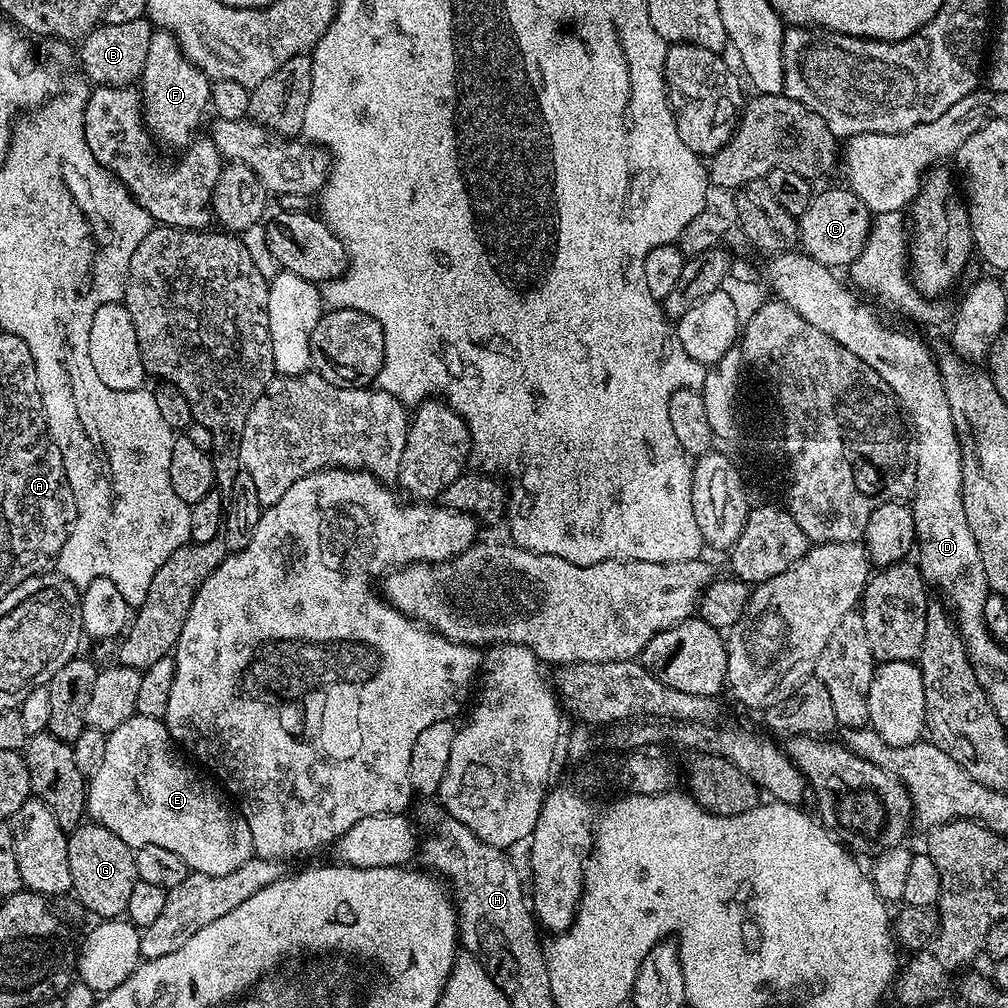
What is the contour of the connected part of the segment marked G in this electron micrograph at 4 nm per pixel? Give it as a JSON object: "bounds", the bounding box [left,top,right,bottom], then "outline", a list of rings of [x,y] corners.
{"bounds":[68,822,136,918],"outline":[[[82,822],[68,833],[68,857],[72,892],[80,904],[96,918],[120,918],[127,913],[130,893],[134,890],[136,853],[118,834],[110,834],[106,826]]]}

